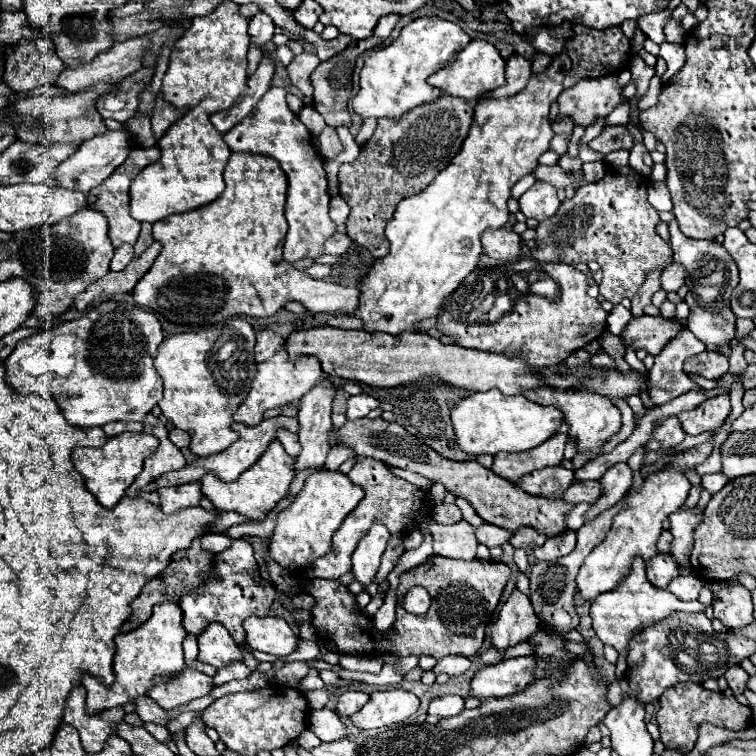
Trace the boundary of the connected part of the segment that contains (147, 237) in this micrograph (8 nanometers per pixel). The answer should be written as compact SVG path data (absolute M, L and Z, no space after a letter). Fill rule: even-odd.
M143 222L141 224L141 234L139 234L139 240L135 244L135 256L139 256L147 246L151 246L153 242L153 236L151 236L151 224L149 222Z

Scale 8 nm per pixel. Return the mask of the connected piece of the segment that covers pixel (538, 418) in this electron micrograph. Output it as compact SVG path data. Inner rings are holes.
M499 390L473 392L471 396L459 400L451 410L451 422L457 436L457 444L463 452L479 454L497 454L497 452L523 452L543 444L551 438L563 414L555 406L539 406L525 396L505 396Z

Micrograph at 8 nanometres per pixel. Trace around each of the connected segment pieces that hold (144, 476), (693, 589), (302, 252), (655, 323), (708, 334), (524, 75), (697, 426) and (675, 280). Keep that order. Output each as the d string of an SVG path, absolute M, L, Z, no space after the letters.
M157 418L157 422L153 424L151 432L159 438L159 448L155 450L153 456L149 456L145 460L145 468L143 472L137 476L137 480L129 486L127 496L139 496L139 490L143 486L147 486L149 482L153 482L155 478L159 478L161 474L169 472L169 470L179 470L185 466L185 458L181 454L181 450L169 440L169 430L165 428L165 424Z
M695 574L677 576L675 580L671 580L671 584L667 584L665 590L669 590L673 596L679 596L679 600L697 600L703 584L705 582Z
M271 86L269 92L257 102L253 112L243 118L231 132L223 136L227 146L233 152L253 152L253 154L265 154L275 158L289 180L287 190L287 204L285 204L285 218L289 224L287 236L285 236L285 248L283 256L287 262L301 260L305 256L317 258L323 254L323 242L327 236L333 236L337 232L335 222L329 218L329 194L327 194L327 180L323 170L323 160L319 152L313 146L311 132L303 126L303 122L293 114L287 106L287 90Z
M641 316L631 318L619 338L625 348L645 350L647 354L655 356L679 332L679 328L679 320L665 320L663 316Z
M689 304L689 308L687 328L707 346L707 350L717 350L717 346L731 342L735 336L733 312L707 312L707 308L697 308L697 304Z
M511 54L505 60L505 74L507 74L505 84L501 88L489 92L487 96L501 98L501 96L513 96L513 94L521 92L521 88L527 84L527 80L531 76L531 64L521 54Z
M717 396L705 400L701 406L693 410L681 412L679 422L689 436L697 436L703 432L717 432L729 414L731 414L729 396Z
M671 264L661 272L661 288L667 292L677 292L685 282L685 270L679 264Z

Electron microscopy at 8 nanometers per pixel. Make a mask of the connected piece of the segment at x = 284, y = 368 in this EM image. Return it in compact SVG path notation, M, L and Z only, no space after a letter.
M285 344L279 348L279 352L257 364L257 376L251 384L251 390L249 390L249 396L245 398L245 402L239 406L239 410L235 412L233 416L233 422L241 422L241 424L247 424L247 426L255 426L263 420L263 414L271 408L279 408L283 404L289 404L289 402L297 402L305 392L309 392L319 380L323 378L323 370L321 370L321 364L319 360L315 360L315 356L299 356L295 362L289 358L287 350L285 350Z

